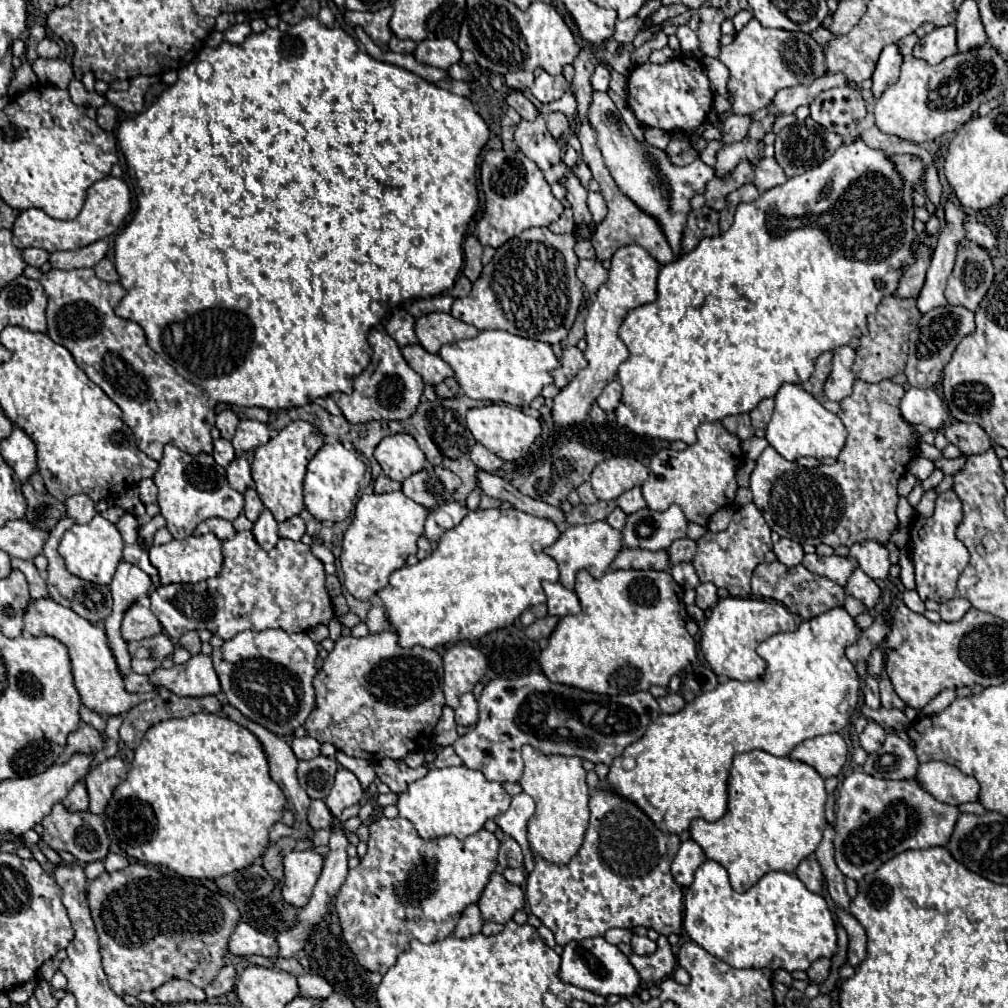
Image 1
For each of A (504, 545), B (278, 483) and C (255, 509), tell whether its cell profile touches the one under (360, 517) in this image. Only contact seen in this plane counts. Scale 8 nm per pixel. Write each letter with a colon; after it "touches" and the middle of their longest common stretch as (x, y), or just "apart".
A: touches (389, 577)
B: apart
C: apart

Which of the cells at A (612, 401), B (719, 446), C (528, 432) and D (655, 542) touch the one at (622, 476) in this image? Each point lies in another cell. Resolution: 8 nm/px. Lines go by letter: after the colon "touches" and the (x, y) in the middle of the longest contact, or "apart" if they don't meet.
A: apart
B: touches (647, 476)
C: apart
D: apart

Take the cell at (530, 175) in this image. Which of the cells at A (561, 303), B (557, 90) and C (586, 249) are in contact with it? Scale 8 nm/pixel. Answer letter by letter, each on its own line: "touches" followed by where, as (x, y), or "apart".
A: touches (519, 234)
B: apart
C: apart

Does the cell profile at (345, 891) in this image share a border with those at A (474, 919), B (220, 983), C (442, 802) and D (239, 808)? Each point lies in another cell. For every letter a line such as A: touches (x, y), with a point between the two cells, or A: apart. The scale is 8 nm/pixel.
A: touches (460, 915)
B: apart
C: touches (438, 836)
D: apart

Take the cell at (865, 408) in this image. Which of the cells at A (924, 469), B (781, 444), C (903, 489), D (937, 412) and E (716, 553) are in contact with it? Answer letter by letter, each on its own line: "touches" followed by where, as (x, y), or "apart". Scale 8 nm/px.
A: touches (909, 461)
B: touches (846, 433)
C: touches (897, 483)
D: touches (901, 413)
E: touches (762, 515)

